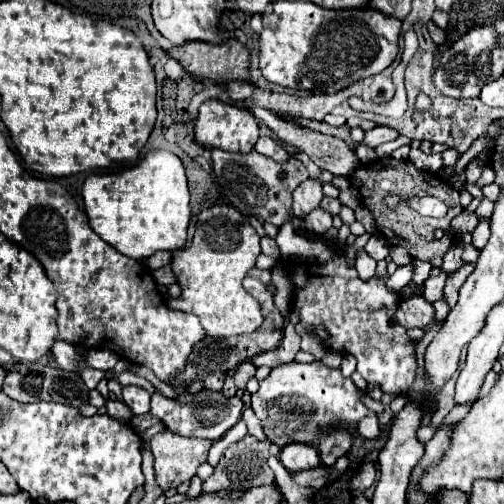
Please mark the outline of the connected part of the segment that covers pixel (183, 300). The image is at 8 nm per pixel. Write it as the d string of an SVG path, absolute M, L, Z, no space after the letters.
M211 205L199 213L191 247L173 253L171 269L183 293L167 305L199 317L211 337L233 337L255 331L263 323L261 305L243 289L243 279L261 253L259 235L249 219L229 205Z

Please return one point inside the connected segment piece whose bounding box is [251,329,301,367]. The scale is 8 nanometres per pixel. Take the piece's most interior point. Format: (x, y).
(285, 352)

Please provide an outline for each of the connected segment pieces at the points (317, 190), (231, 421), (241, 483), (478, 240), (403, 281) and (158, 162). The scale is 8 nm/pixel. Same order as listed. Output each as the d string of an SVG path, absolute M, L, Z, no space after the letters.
M307 179L299 185L299 189L293 193L293 213L297 219L305 219L313 209L319 207L323 199L321 185L315 179Z
M203 389L195 397L195 401L189 401L189 403L169 399L169 397L161 395L159 391L155 391L151 395L151 411L149 413L157 415L171 431L177 431L179 435L217 441L241 419L241 411L243 411L243 401L239 397L225 397L221 391Z
M245 435L241 441L229 445L219 465L215 467L215 473L203 481L203 493L221 489L235 491L271 483L273 471L267 465L269 445L271 443L267 439L259 441L251 435Z
M481 219L479 225L477 225L477 229L473 231L473 243L471 245L481 251L485 247L487 239L489 239L489 221L487 219Z
M409 263L409 265L405 265L405 267L399 267L393 275L389 275L387 281L385 281L385 287L387 287L389 291L401 291L401 289L411 281L411 277L413 277L413 267L411 267L411 263Z
M151 151L151 153L147 153L147 157L145 157L139 165L135 165L135 167L131 167L131 169L119 173L119 175L113 175L113 173L109 173L109 175L89 175L89 177L85 179L85 183L83 183L83 201L87 201L87 203L85 203L85 213L87 213L87 219L89 219L91 229L93 229L105 243L109 243L113 249L117 249L121 255L125 255L125 257L129 257L129 259L141 261L141 259L145 259L145 257L151 257L151 255L157 253L157 251L175 251L175 249L183 249L183 247L185 247L187 227L189 227L189 219L191 219L189 189L187 189L185 167L183 167L181 159L179 159L177 155L173 155L171 151Z

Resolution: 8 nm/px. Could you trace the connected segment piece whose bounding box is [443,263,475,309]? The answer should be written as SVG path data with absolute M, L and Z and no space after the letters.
M467 263L465 267L461 267L457 273L453 273L453 275L447 279L445 289L443 289L443 295L445 295L445 301L447 301L449 309L455 307L457 297L459 297L459 289L461 289L461 285L465 283L465 279L471 275L473 267L475 267L475 263Z

